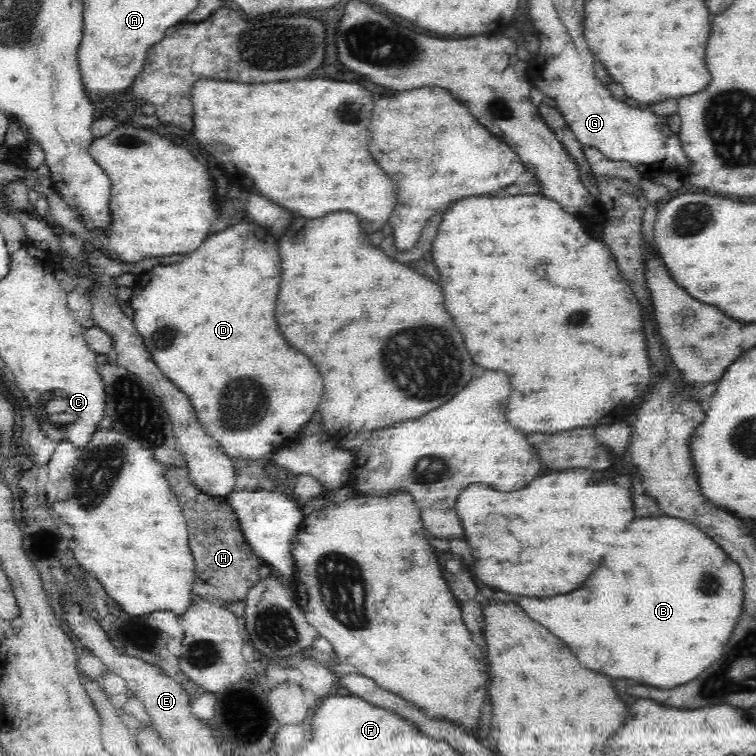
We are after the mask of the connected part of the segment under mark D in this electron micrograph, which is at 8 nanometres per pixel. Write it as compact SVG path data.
M242 222L236 226L236 230L228 230L222 236L208 236L200 248L196 252L192 252L190 256L186 256L182 262L172 264L172 266L156 266L154 265L149 271L137 274L135 287L130 303L135 310L134 324L142 338L144 344L154 362L162 368L162 372L166 374L166 378L174 383L187 398L190 399L194 410L196 411L199 423L208 431L208 434L218 441L221 450L224 450L226 456L230 460L238 458L260 458L268 452L278 452L282 448L288 446L290 441L296 438L298 428L312 416L312 412L316 410L316 406L320 404L322 398L322 376L318 374L316 366L296 348L292 348L290 344L286 344L286 340L282 338L282 332L278 328L278 322L274 320L274 304L278 300L278 242L274 242L274 238L270 234L262 236L262 244L236 244L236 236L238 234L258 234L262 228L258 224Z

